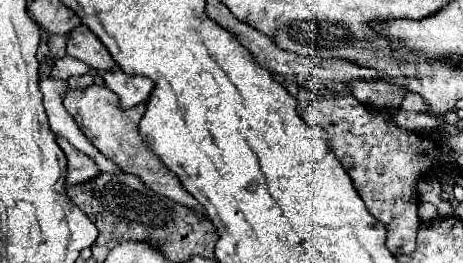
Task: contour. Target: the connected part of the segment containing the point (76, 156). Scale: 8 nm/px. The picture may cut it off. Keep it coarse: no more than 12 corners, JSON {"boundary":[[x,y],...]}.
{"boundary":[[64,137],[56,141],[68,159],[68,185],[100,173],[88,155]]}

